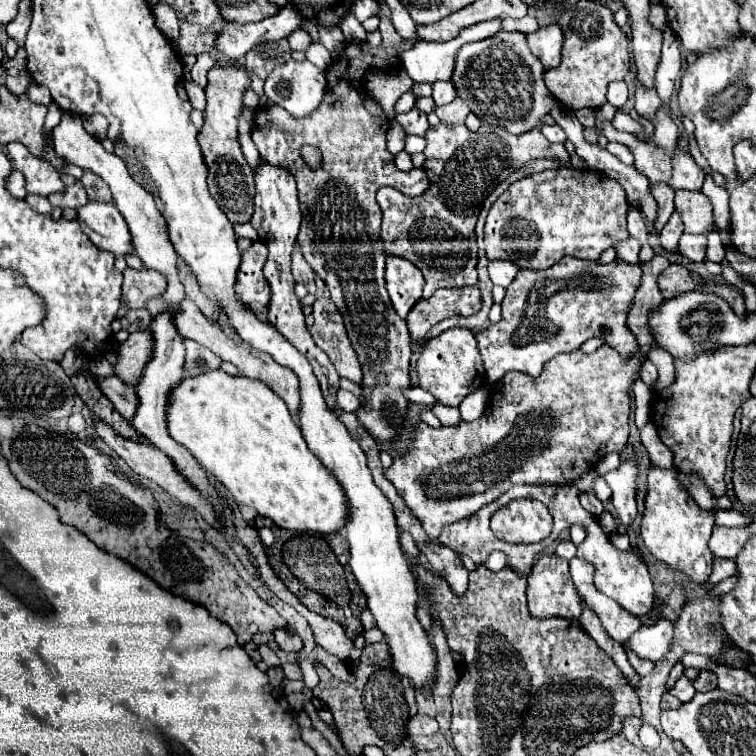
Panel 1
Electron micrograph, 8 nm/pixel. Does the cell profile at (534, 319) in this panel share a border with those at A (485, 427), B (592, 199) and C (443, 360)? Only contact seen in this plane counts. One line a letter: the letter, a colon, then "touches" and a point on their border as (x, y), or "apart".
A: touches (627, 324)
B: touches (558, 261)
C: touches (480, 357)

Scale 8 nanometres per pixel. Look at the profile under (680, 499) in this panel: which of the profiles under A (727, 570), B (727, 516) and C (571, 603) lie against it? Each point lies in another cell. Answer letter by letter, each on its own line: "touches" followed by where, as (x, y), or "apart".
A: touches (711, 571)
B: touches (713, 518)
C: apart

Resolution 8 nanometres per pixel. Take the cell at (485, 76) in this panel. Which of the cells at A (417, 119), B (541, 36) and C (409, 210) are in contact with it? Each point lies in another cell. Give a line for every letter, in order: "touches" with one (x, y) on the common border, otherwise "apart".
A: apart
B: touches (533, 53)
C: touches (507, 130)

